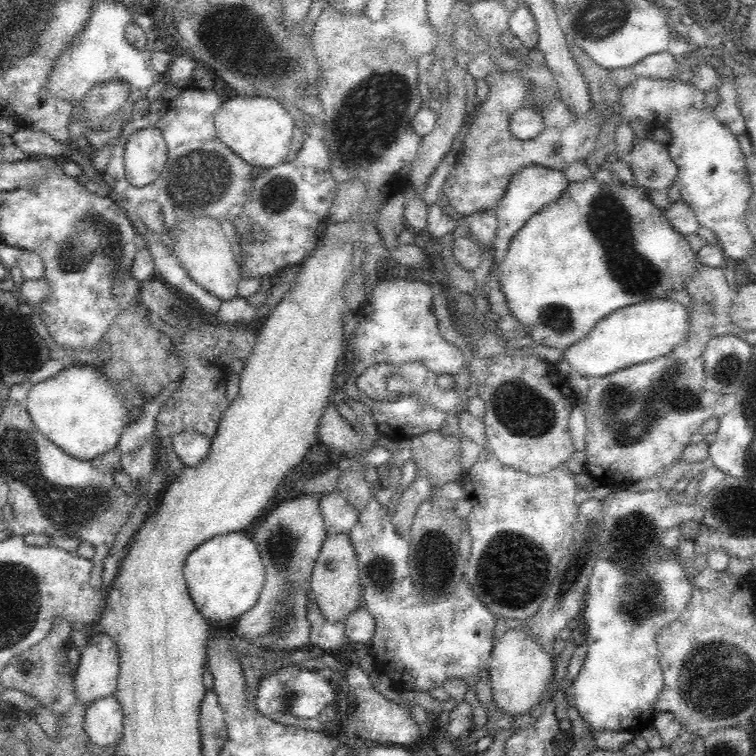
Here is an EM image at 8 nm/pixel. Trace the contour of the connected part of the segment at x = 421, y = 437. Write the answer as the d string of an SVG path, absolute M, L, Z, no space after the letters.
M430 431L412 436L410 442L411 459L415 474L429 478L436 490L448 482L457 482L465 469L460 458L462 435L444 435L440 431Z

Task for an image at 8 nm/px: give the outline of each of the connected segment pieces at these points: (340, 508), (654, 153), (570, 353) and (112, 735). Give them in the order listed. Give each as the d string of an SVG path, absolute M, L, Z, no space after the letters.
M336 488L322 496L320 502L328 536L347 534L357 523L359 514Z
M644 134L637 137L628 155L635 182L644 190L666 193L675 185L677 167L666 145Z
M670 298L637 302L615 310L598 321L586 338L563 351L562 359L571 366L573 374L599 379L632 365L661 358L686 336L688 329L688 308L678 302Z
M112 695L86 707L84 731L97 747L115 746L122 741L124 722L120 701Z

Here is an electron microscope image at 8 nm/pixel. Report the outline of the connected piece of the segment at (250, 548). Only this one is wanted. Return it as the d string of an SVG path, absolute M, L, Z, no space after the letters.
M230 532L230 534L222 534L206 540L186 559L183 573L186 577L185 582L190 599L194 602L200 615L211 626L228 625L230 620L242 617L242 614L251 610L258 603L261 591L265 586L265 566L261 561L258 549L246 534L240 534L240 532Z

